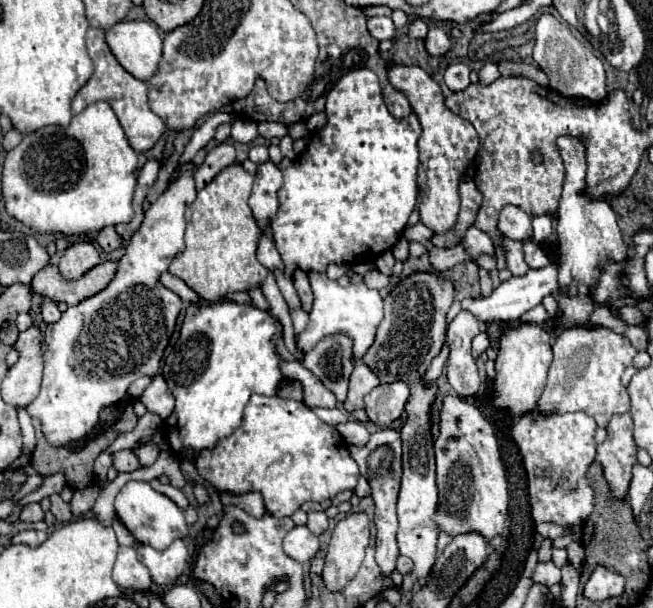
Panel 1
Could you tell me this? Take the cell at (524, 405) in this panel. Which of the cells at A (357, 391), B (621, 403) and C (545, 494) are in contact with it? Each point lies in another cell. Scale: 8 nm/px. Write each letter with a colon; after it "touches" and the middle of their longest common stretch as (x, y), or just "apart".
A: apart
B: touches (547, 374)
C: touches (523, 415)

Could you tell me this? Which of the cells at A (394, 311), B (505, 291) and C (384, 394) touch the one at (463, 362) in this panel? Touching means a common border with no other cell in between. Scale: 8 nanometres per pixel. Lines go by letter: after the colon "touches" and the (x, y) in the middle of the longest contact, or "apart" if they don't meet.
A: touches (446, 333)
B: touches (474, 316)
C: apart

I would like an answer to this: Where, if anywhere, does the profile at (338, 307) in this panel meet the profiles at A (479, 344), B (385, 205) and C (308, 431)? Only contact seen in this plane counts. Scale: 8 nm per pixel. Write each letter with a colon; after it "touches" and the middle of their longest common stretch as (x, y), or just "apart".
A: apart
B: touches (316, 270)
C: apart

